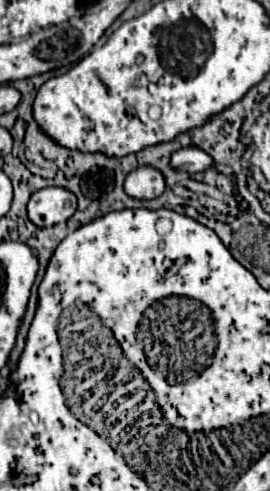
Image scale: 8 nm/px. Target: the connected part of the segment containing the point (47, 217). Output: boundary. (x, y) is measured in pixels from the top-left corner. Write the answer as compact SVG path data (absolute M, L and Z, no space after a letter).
M60 186L42 188L28 202L28 216L36 226L54 226L76 212L76 196Z

